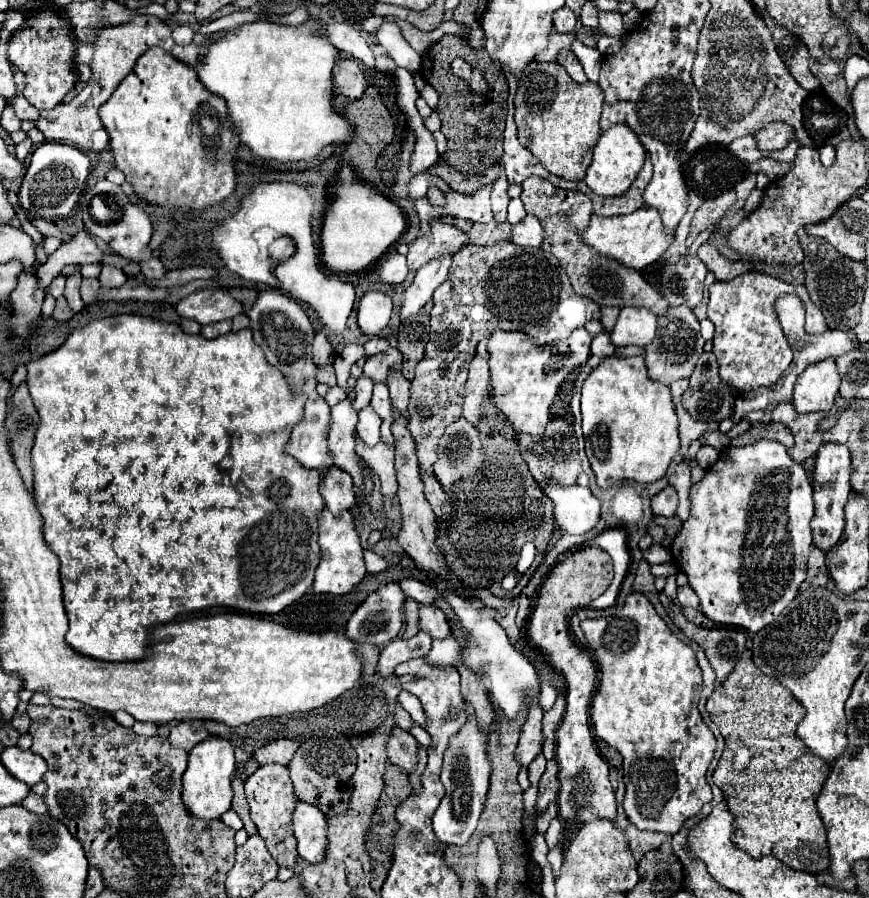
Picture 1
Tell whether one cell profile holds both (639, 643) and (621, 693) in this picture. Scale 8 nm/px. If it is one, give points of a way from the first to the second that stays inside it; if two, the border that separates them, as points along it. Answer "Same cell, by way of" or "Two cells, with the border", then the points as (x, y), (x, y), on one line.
Same cell, by way of (626, 691)

